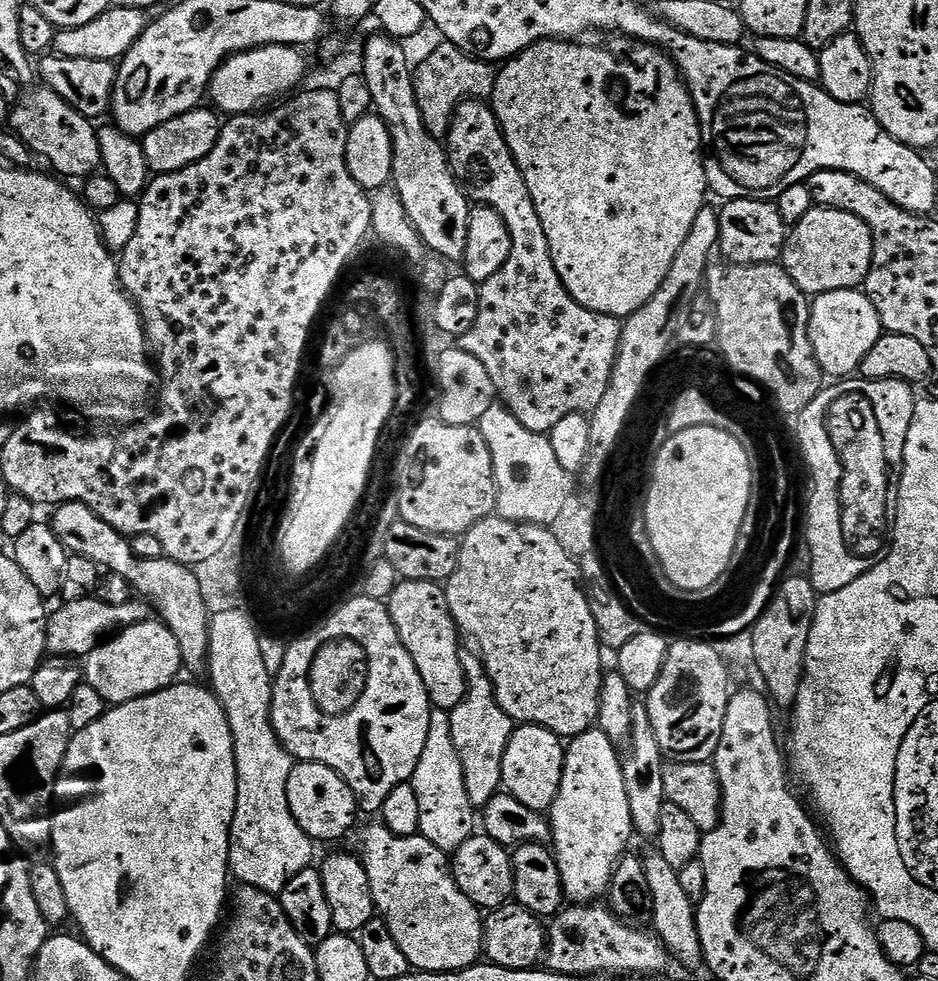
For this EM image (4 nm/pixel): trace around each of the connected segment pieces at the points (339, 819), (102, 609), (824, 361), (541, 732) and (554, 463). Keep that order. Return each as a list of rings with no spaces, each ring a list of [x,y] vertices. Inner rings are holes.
[[[307,762],[293,763],[290,778],[286,782],[286,798],[298,826],[302,826],[302,830],[306,830],[306,834],[314,842],[340,840],[356,824],[356,795],[338,773],[330,770],[330,766]]]
[[[98,598],[70,600],[61,605],[48,617],[48,652],[53,656],[87,657],[113,634],[140,624],[150,616],[149,605],[136,598],[126,606],[110,606],[110,602],[102,602]]]
[[[855,288],[838,289],[817,295],[808,314],[808,337],[821,373],[828,378],[848,378],[859,373],[862,358],[870,354],[874,342],[882,335],[878,310]]]
[[[525,723],[513,727],[512,737],[506,746],[506,758],[502,758],[503,791],[518,798],[522,806],[530,806],[530,810],[547,813],[562,786],[565,751],[565,741],[548,728]]]
[[[497,402],[482,414],[479,430],[490,446],[496,479],[496,512],[515,524],[552,526],[560,520],[566,502],[573,496],[573,473],[562,470],[554,446],[543,432],[526,430],[509,408]]]

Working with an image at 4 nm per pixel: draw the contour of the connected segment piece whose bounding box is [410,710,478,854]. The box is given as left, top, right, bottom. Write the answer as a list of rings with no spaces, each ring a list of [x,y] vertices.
[[[433,711],[430,734],[426,734],[426,747],[422,749],[422,758],[418,758],[410,783],[414,794],[418,794],[419,835],[434,842],[438,850],[449,854],[456,852],[458,846],[462,846],[462,842],[477,831],[478,816],[466,794],[466,778],[450,734],[450,715],[447,711]]]

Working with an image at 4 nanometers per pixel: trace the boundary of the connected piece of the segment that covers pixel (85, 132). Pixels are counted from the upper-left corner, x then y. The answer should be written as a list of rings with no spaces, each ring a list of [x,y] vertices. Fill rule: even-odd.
[[[46,86],[28,94],[25,93],[12,109],[11,129],[26,141],[35,155],[44,156],[61,177],[71,180],[87,179],[101,167],[101,147],[98,146],[98,130],[93,121],[74,110],[60,95]]]

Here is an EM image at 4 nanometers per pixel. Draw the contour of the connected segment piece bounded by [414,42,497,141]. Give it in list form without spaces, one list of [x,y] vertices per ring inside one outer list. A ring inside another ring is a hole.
[[[447,42],[440,45],[414,68],[416,82],[416,101],[418,110],[422,110],[422,122],[426,122],[426,130],[438,141],[447,137],[452,116],[456,107],[473,98],[491,97],[496,85],[497,69],[487,60],[477,60],[469,52]]]

